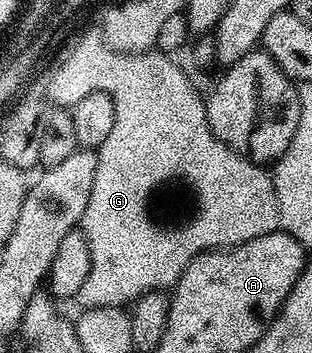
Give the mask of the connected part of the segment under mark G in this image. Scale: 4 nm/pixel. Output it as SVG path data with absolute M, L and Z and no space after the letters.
M100 31L89 32L69 53L65 61L58 66L50 78L53 88L61 88L65 80L73 80L77 90L96 90L111 94L111 102L115 102L115 122L111 125L111 135L96 149L97 165L95 166L95 186L91 186L91 198L87 202L87 210L83 214L80 227L83 229L89 249L91 250L91 270L76 296L76 303L81 303L82 309L87 308L119 308L135 302L143 294L158 290L172 289L183 274L183 270L201 252L218 248L235 248L243 242L251 242L263 234L271 234L279 228L279 210L275 198L275 186L272 175L262 165L254 164L246 156L240 156L234 148L229 148L211 130L207 122L207 110L203 96L197 93L195 85L189 81L189 76L176 64L172 55L160 50L148 52L117 52L105 43Z

